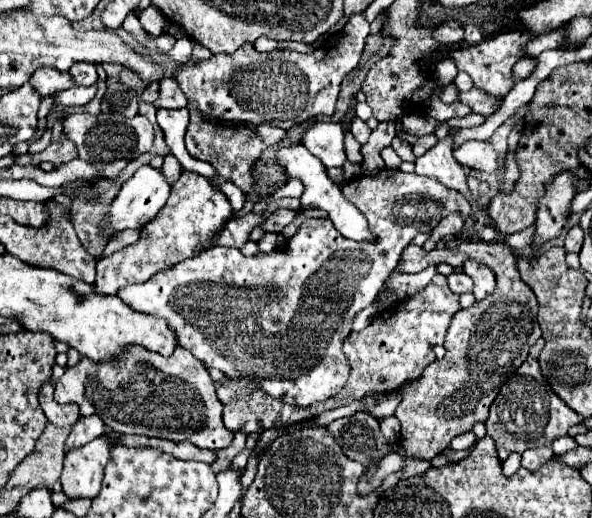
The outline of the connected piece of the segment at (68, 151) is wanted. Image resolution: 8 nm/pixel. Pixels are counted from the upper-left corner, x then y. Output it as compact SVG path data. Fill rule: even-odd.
M63 135L57 141L51 141L51 145L37 155L19 155L17 163L19 165L39 165L43 161L51 161L51 163L67 163L71 159L77 157L77 149L73 145L73 141L67 141Z

